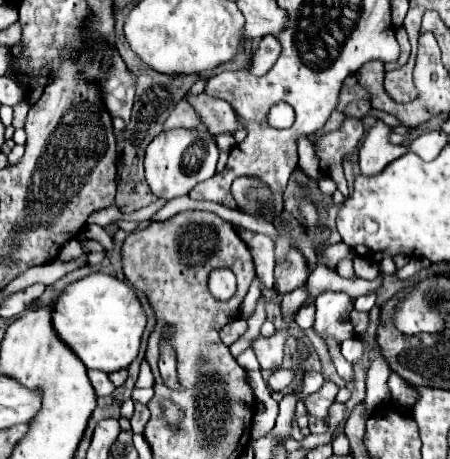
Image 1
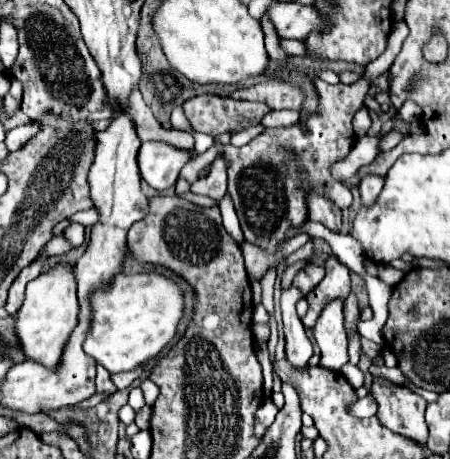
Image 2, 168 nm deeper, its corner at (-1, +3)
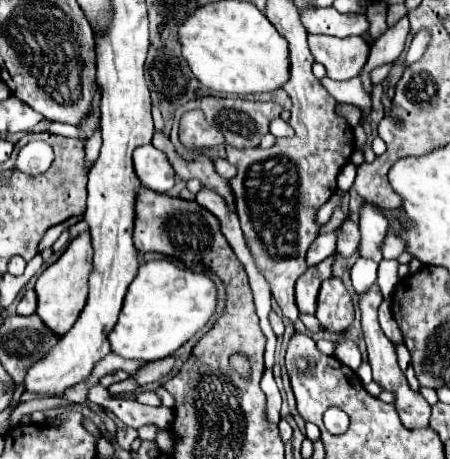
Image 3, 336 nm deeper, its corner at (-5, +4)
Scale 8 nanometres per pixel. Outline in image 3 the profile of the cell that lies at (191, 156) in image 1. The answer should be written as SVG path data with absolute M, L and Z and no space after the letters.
M153 144L139 146L133 152L133 164L145 188L155 192L169 192L173 188L175 170L167 160L167 156L161 150L157 150Z

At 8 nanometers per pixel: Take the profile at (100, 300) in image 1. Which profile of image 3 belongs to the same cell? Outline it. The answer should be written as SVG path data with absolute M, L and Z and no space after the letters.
M151 260L143 262L139 268L139 274L131 282L127 290L127 298L123 302L123 310L119 314L119 320L115 328L109 332L109 342L111 342L111 352L129 358L129 360L161 360L171 356L177 348L181 348L197 330L205 326L205 322L211 318L215 312L215 300L217 300L217 290L215 284L211 282L209 276L181 270L169 260Z

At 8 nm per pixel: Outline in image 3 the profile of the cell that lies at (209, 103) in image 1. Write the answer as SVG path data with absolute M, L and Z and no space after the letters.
M345 220L337 228L337 252L341 256L351 256L359 246L359 238L359 226L351 220Z

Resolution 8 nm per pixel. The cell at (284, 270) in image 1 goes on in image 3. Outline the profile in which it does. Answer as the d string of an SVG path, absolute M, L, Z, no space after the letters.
M333 256L327 258L327 260L323 260L317 266L307 268L307 272L303 276L299 276L297 288L295 288L295 296L297 296L297 308L301 312L315 314L317 292L321 288L321 282L331 276L331 262L333 262Z

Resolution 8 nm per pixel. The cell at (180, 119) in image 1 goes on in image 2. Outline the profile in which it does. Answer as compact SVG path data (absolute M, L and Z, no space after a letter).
M197 95L183 103L183 113L191 129L211 137L257 125L269 111L265 103L237 101L219 95Z

